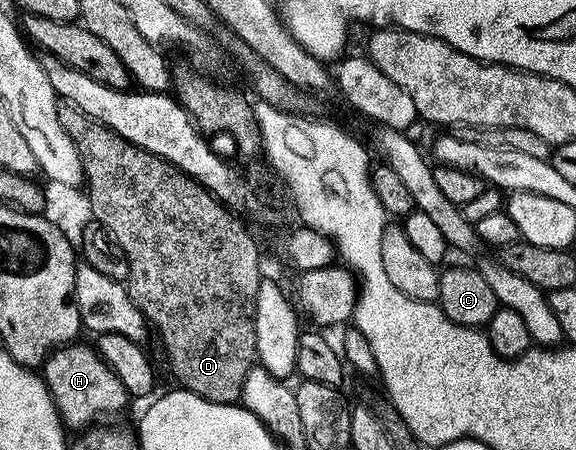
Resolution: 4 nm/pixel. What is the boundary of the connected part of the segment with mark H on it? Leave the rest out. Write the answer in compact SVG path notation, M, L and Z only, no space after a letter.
M65 344L52 351L42 367L42 377L52 393L60 421L69 431L87 431L101 421L103 414L116 414L130 403L130 395L122 380L92 346Z

